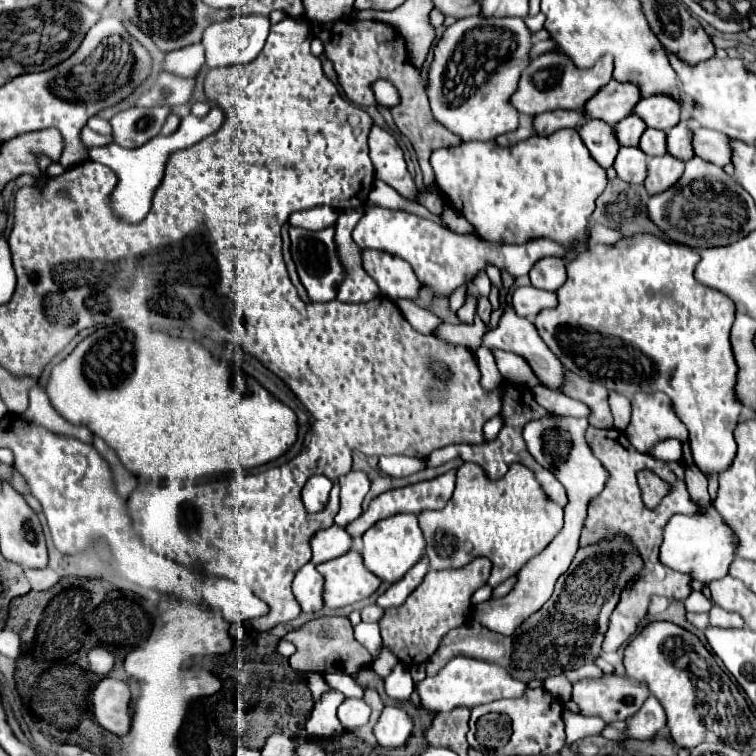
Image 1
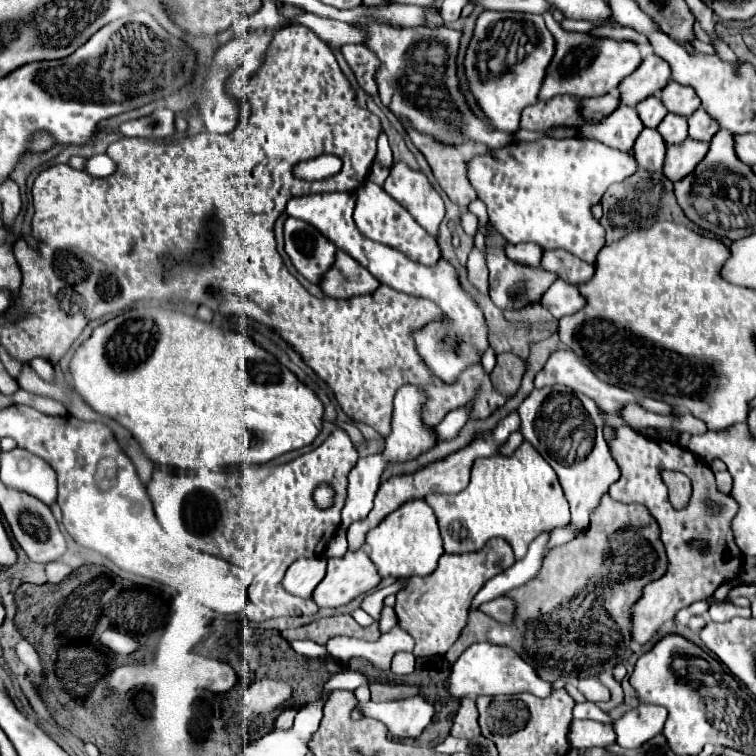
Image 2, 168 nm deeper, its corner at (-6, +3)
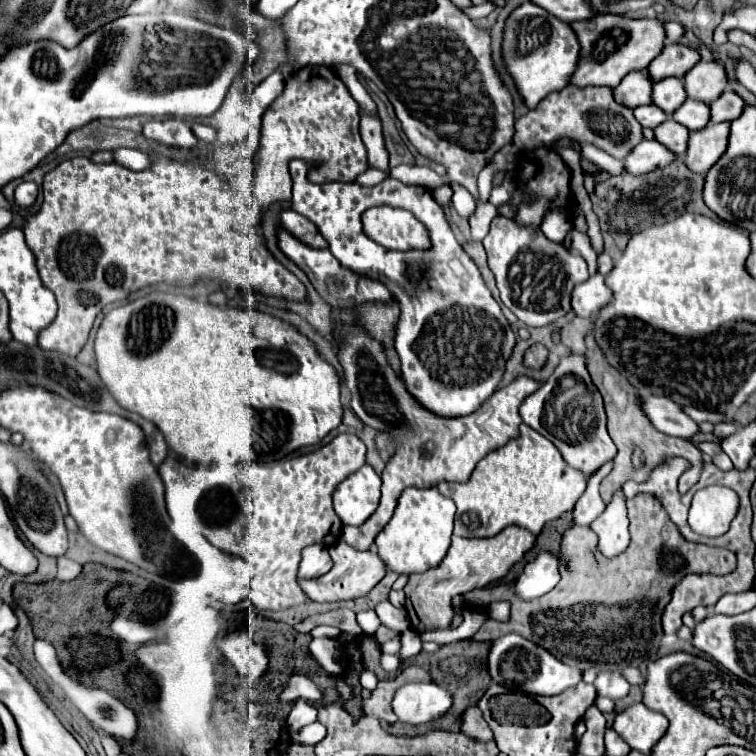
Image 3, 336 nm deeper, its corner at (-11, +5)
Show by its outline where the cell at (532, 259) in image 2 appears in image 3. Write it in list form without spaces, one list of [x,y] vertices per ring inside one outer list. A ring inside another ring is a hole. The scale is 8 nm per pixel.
[[[553,211],[545,215],[545,237],[553,243],[563,243],[563,239],[567,237],[571,229],[571,221],[567,213],[561,211]]]

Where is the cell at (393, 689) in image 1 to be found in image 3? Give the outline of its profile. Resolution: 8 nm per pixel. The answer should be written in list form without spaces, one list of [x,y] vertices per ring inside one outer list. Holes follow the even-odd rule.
[[[407,629],[401,633],[401,649],[399,649],[399,659],[401,663],[409,661],[411,657],[419,655],[421,651],[421,639],[419,633],[415,629]]]

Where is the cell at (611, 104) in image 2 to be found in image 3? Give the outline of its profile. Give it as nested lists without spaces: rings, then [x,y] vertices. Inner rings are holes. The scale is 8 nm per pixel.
[[[647,71],[629,73],[613,89],[615,101],[619,101],[619,105],[627,105],[631,109],[635,109],[639,105],[649,105],[651,103],[651,87],[653,87],[653,83],[651,83]]]

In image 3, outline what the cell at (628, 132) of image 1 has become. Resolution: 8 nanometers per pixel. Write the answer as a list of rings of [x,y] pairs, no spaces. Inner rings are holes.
[[[667,77],[659,83],[653,85],[653,93],[651,93],[651,103],[659,105],[659,109],[663,109],[665,113],[671,113],[683,105],[683,101],[687,99],[685,89],[681,79],[677,77]]]

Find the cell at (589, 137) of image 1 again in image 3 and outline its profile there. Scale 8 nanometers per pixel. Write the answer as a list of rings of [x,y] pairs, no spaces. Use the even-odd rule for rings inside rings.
[[[655,105],[637,107],[633,113],[635,113],[635,119],[639,121],[639,125],[649,127],[649,129],[655,129],[659,123],[663,123],[667,119],[667,115],[659,107],[655,107]]]

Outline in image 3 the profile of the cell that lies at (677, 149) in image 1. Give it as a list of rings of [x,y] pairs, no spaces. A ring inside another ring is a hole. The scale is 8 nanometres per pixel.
[[[727,91],[719,99],[715,99],[709,107],[711,107],[711,119],[709,119],[709,123],[723,123],[723,121],[737,119],[741,115],[745,103],[733,91]]]

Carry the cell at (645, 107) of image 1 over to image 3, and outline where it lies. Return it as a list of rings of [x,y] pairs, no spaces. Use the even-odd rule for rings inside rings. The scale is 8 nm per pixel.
[[[699,61],[685,77],[683,87],[687,89],[687,97],[703,103],[715,101],[727,85],[725,69],[713,61]]]

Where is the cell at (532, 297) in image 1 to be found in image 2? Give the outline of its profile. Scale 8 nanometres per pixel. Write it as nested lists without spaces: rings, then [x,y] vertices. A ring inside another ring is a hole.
[[[558,279],[550,285],[550,289],[546,291],[542,305],[556,317],[566,317],[566,315],[574,315],[576,311],[580,311],[586,305],[584,295],[580,293],[578,285],[574,283],[566,283],[564,279]]]

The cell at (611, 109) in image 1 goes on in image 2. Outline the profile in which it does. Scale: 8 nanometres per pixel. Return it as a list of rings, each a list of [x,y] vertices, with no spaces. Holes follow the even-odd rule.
[[[648,55],[642,61],[642,67],[630,75],[630,79],[622,81],[620,95],[624,105],[636,105],[642,99],[654,95],[656,91],[662,91],[666,83],[670,81],[670,65],[658,57],[658,55]]]

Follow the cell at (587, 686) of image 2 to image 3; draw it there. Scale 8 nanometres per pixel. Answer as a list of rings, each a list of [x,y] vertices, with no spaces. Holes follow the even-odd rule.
[[[601,671],[595,679],[595,689],[601,697],[609,697],[613,701],[625,697],[629,693],[629,683],[625,681],[625,677],[617,671]]]

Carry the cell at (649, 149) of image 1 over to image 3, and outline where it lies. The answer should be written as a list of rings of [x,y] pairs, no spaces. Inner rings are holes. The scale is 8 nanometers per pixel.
[[[687,99],[671,117],[679,121],[683,127],[687,127],[689,131],[697,131],[709,123],[709,105]]]

